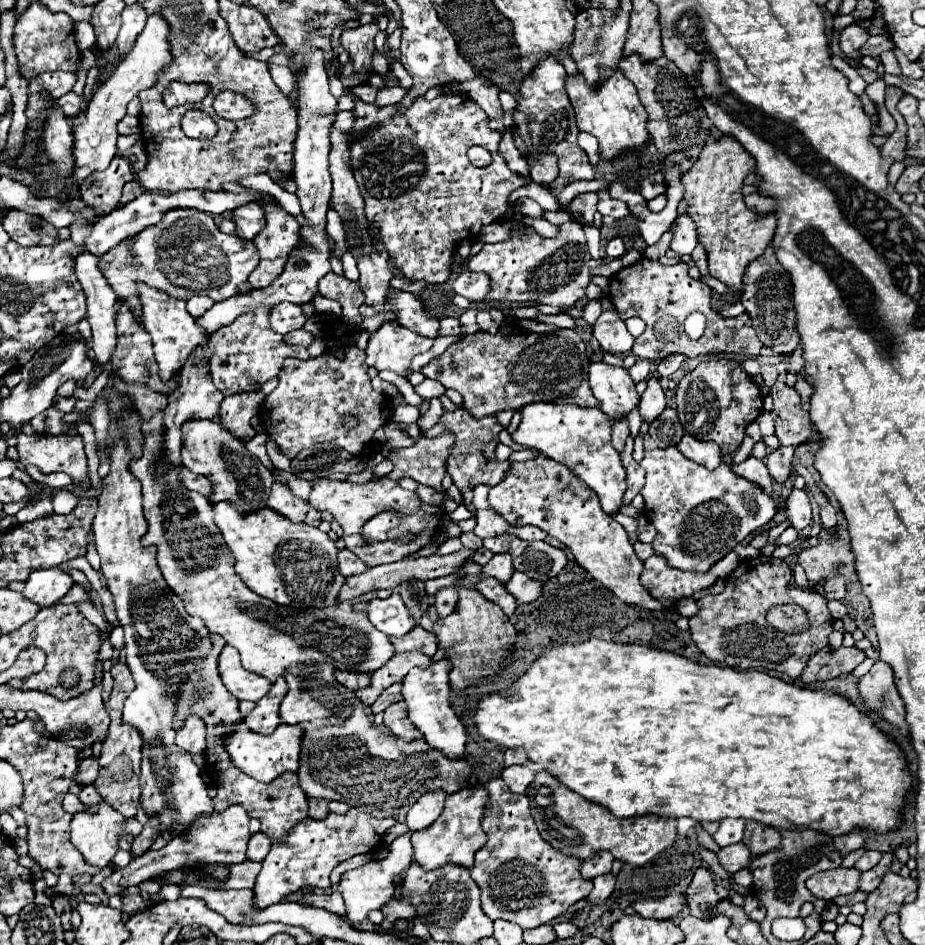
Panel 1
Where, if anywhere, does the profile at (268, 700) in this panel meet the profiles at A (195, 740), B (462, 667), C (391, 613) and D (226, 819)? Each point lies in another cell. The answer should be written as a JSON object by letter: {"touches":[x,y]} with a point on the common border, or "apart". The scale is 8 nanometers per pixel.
{"A":"apart","B":"apart","C":"apart","D":"apart"}

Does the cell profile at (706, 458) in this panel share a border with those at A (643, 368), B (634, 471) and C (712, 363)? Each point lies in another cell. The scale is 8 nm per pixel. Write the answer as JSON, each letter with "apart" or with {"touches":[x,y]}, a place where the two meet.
{"A":"apart","B":"apart","C":{"touches":[706,440]}}

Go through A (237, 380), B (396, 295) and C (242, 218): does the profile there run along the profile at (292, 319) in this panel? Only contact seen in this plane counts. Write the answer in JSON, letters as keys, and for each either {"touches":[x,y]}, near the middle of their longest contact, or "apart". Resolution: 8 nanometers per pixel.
{"A":{"touches":[269,324]},"B":"apart","C":"apart"}

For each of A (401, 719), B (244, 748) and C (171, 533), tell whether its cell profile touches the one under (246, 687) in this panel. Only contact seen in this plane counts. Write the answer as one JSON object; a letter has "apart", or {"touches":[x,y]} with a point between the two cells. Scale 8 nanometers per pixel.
{"A":"apart","B":"apart","C":{"touches":[244,667]}}

